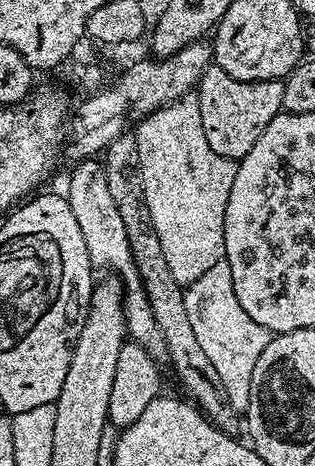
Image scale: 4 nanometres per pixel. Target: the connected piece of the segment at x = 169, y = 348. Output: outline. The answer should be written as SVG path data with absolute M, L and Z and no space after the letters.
M133 134L116 138L106 147L104 167L108 190L116 201L120 219L124 221L128 250L132 250L132 262L140 276L144 294L148 296L152 318L156 318L156 326L162 335L164 356L170 359L170 368L193 406L222 432L237 433L237 428L240 428L240 413L232 406L228 390L224 390L224 382L220 382L220 374L216 374L216 366L212 366L212 362L204 354L204 349L192 331L192 322L188 322L188 309L184 307L186 293L183 285L178 284L168 270L168 261L164 258L160 238L156 235L156 226L152 226L152 214L148 214L148 202L144 202L144 182L139 166L138 143Z

